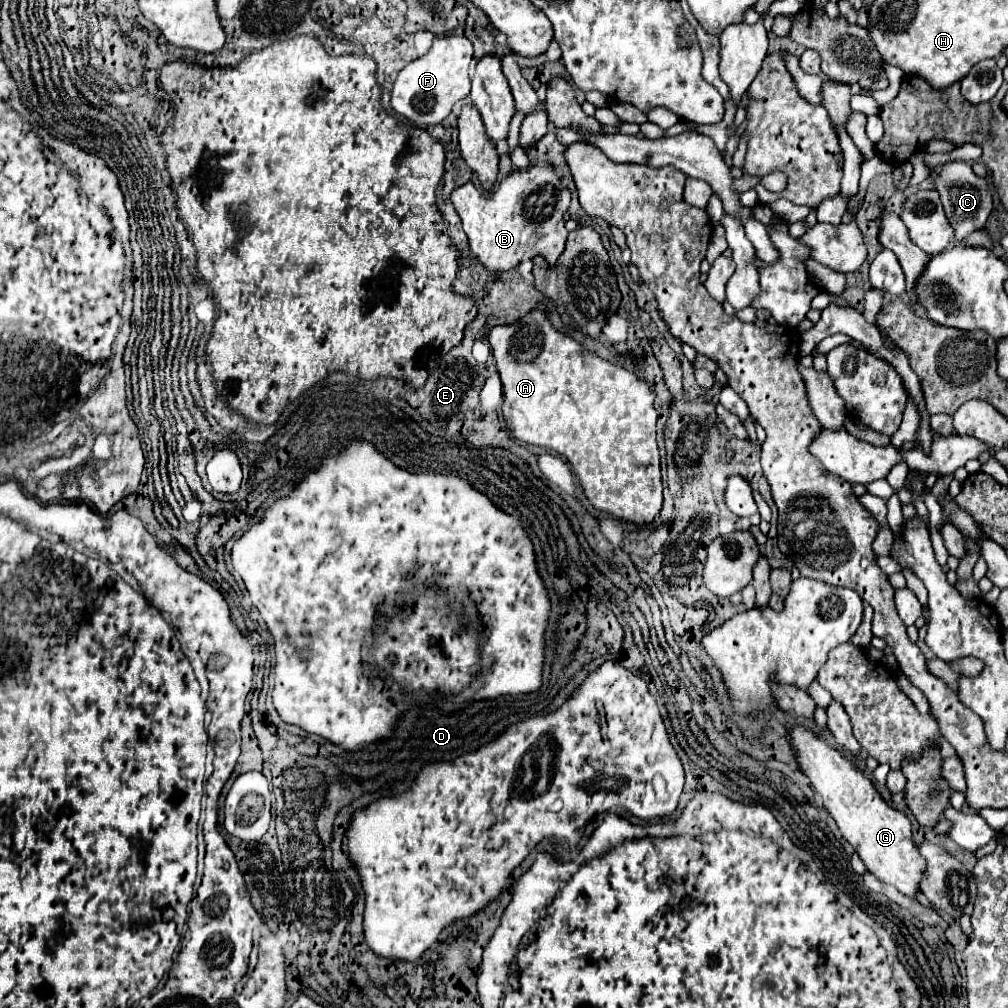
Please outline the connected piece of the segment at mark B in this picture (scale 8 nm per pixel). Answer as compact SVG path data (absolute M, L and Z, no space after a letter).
M534 163L530 171L512 173L506 179L502 179L502 183L496 187L496 191L488 191L488 193L480 193L472 183L466 183L466 185L454 189L450 199L452 199L456 213L462 219L464 233L470 243L470 251L476 255L476 259L488 271L508 271L536 255L542 255L548 261L548 265L552 267L566 247L568 231L564 227L562 215L570 207L570 191L566 187L564 189L560 187L560 179L548 163Z

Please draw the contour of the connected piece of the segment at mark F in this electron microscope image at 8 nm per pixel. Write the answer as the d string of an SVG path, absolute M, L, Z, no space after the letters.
M456 35L436 37L426 55L408 63L400 71L392 89L392 109L414 123L438 125L442 119L450 115L454 103L470 93L470 79L468 79L470 61L472 61L472 45L466 37Z

